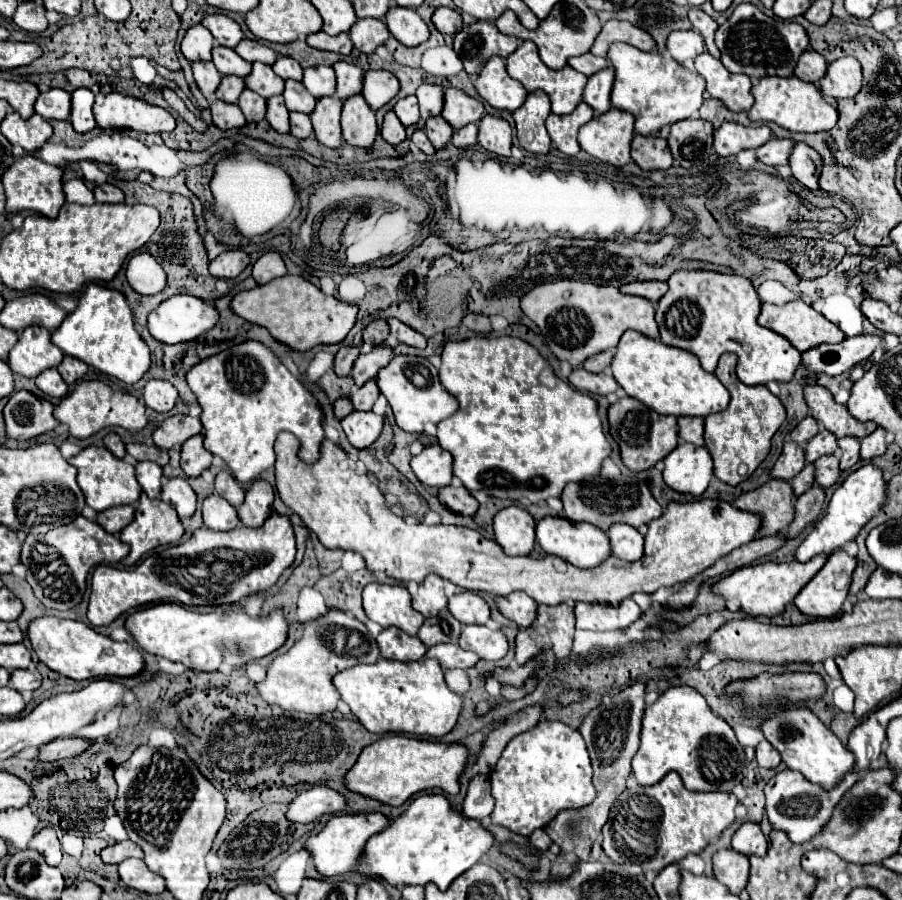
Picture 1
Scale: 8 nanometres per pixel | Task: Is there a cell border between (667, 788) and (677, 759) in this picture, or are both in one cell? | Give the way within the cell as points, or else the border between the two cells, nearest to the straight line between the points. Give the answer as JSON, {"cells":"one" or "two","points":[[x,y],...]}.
{"cells":"two","points":[[636,784],[644,787],[654,786],[670,771],[675,771],[682,778],[684,787],[690,791],[732,792]]}

